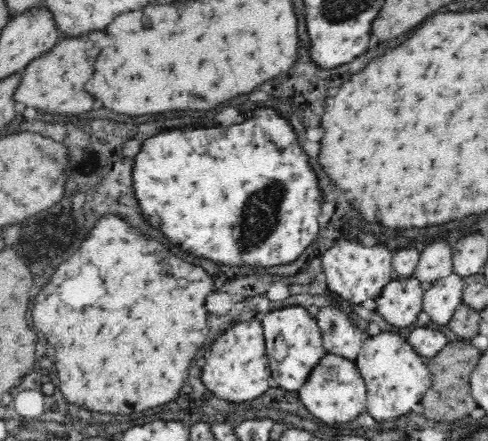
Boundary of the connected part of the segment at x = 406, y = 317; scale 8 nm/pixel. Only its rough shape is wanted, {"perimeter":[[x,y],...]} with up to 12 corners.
{"perimeter":[[394,277],[377,296],[376,311],[399,328],[415,323],[425,285]]}

